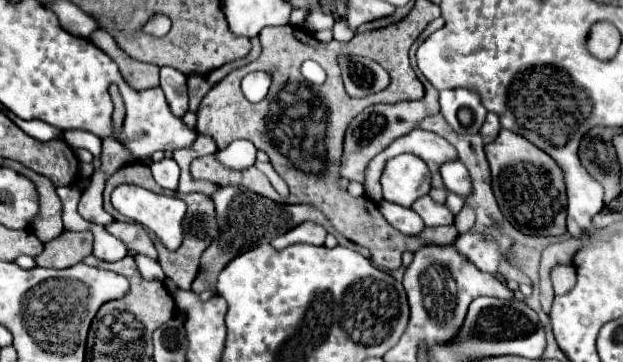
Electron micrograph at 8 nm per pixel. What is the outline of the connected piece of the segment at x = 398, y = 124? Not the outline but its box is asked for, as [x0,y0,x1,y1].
[341,88,439,188]

